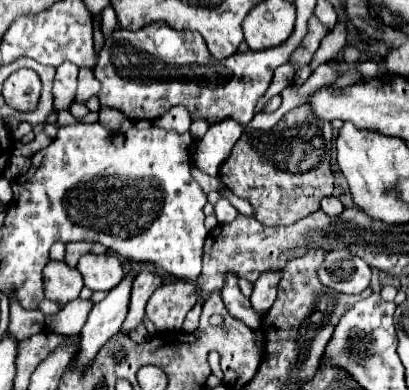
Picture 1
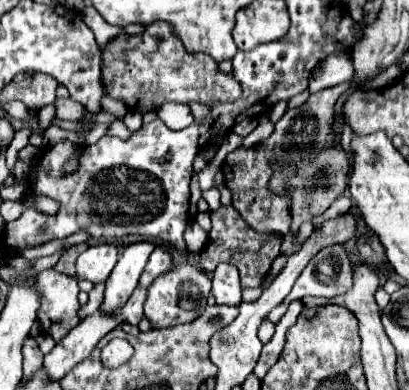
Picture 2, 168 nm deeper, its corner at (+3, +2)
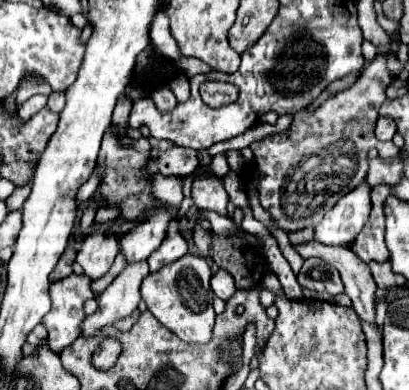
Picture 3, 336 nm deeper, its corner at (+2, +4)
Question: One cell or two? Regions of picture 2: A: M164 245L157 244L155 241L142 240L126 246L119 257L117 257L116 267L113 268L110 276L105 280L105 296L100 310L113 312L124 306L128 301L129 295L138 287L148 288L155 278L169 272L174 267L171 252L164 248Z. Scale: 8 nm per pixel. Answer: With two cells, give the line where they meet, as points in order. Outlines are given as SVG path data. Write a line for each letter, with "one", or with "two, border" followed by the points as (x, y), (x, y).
A: two, border (158, 244), (148, 256), (138, 279), (139, 284)

